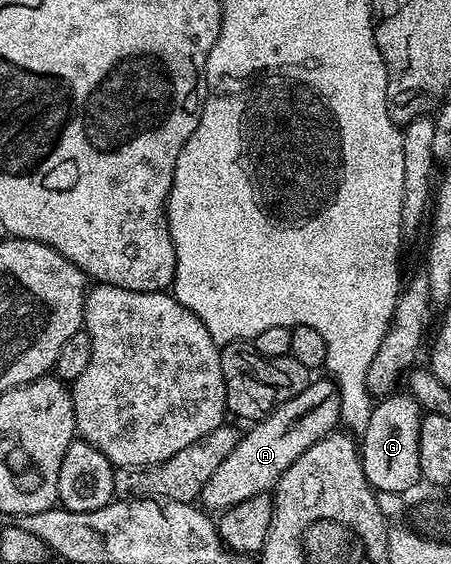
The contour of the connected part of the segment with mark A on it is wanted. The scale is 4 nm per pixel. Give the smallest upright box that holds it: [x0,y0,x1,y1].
[202,378,341,513]

